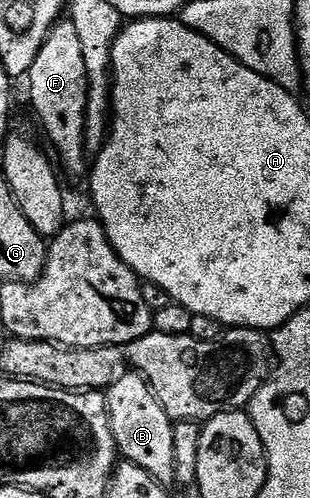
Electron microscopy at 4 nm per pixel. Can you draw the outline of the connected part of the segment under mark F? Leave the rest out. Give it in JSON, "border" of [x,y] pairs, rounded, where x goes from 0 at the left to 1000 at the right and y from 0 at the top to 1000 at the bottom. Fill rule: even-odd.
{"border":[[[219,34],[177,46],[155,66],[129,106],[116,106],[116,122],[103,122],[103,139],[90,153],[97,165],[97,207],[135,245],[135,259],[148,267],[148,279],[174,293],[171,309],[187,309],[184,325],[200,325],[197,341],[226,351],[274,353],[284,343],[284,313],[274,299],[274,221],[284,213],[284,155],[274,153],[268,98],[245,68],[235,42]]]}

